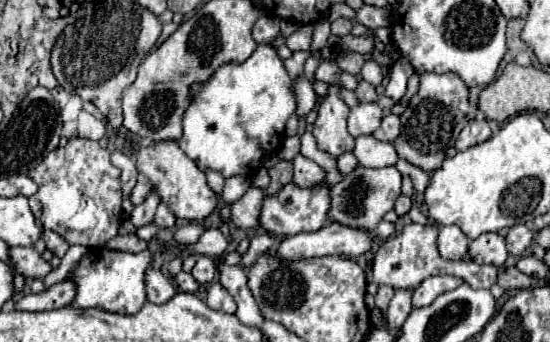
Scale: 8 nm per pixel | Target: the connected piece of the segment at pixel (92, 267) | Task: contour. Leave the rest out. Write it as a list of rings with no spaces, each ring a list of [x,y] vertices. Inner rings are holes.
[[[90,248],[78,262],[70,278],[78,282],[78,298],[74,306],[106,306],[106,310],[118,310],[118,314],[136,314],[146,302],[144,272],[152,264],[152,252],[114,252],[106,248]]]

